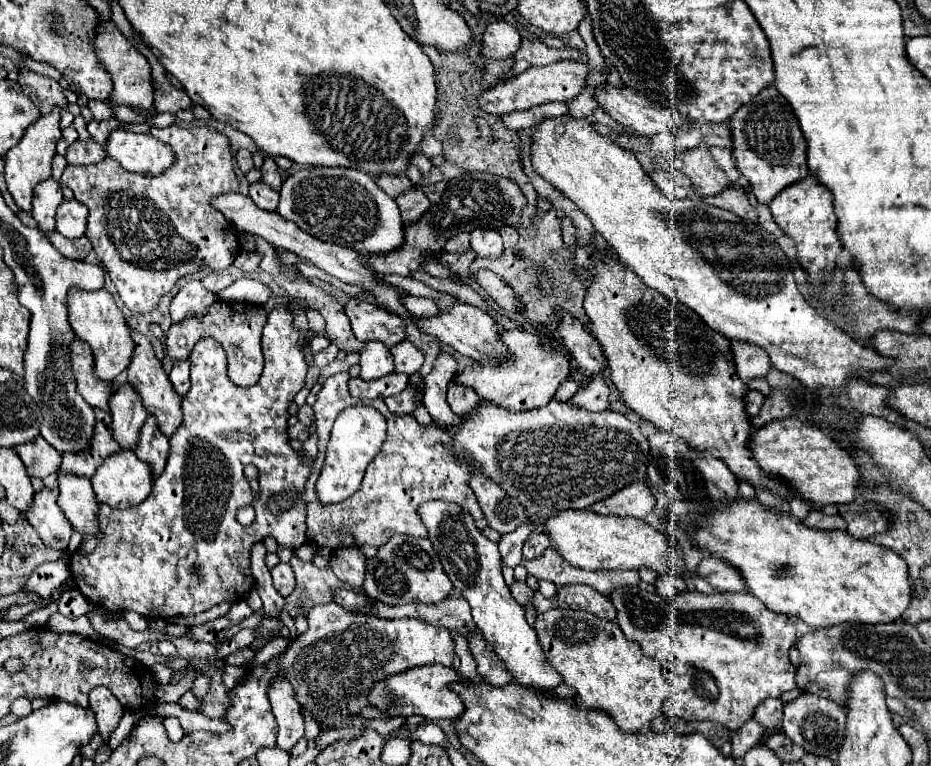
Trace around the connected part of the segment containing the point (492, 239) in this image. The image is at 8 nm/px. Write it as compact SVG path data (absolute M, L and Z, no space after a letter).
M474 230L474 232L470 232L470 246L476 252L476 256L490 258L490 260L496 260L504 250L502 238L494 230Z

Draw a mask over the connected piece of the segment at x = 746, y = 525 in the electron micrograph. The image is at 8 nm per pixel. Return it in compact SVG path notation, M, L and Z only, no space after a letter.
M740 498L740 502L732 502L728 510L720 510L720 514L712 514L712 518L698 518L694 540L712 556L732 562L744 574L748 590L770 610L796 616L812 630L830 628L844 622L892 624L902 618L914 598L908 564L896 552L868 540L856 540L846 530L812 530L790 514L774 514L764 510L758 500L746 502Z

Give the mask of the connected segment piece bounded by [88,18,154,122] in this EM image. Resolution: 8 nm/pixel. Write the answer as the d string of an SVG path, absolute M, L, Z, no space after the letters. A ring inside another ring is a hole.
M98 20L96 26L96 38L94 38L94 52L100 58L100 62L104 62L106 70L112 76L114 82L114 90L110 94L110 98L106 100L92 100L88 102L88 108L92 112L92 116L102 122L108 118L114 118L114 108L116 106L128 106L132 110L150 110L152 100L154 100L154 88L152 88L152 66L148 62L148 58L134 48L134 44L118 30L118 26L112 20Z

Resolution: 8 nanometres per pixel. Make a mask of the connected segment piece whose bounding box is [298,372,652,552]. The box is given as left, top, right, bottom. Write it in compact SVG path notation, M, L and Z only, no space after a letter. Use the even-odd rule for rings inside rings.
M340 372L330 376L324 384L322 390L316 396L314 408L314 434L318 436L318 458L312 466L312 472L306 480L304 490L298 494L298 500L304 502L306 506L306 538L308 542L318 544L318 548L330 548L332 552L342 548L342 546L382 546L388 542L392 534L410 534L410 536L428 536L428 530L418 514L418 508L424 502L430 500L444 500L444 502L456 502L464 510L468 510L476 522L476 526L482 530L486 526L486 518L480 510L480 504L476 502L476 496L470 488L470 478L472 478L472 466L470 460L478 464L478 468L484 472L486 478L492 478L508 496L516 496L524 508L530 508L536 504L536 510L552 514L560 510L584 510L590 508L594 502L600 502L608 498L610 494L622 490L624 486L632 482L646 480L646 468L650 462L650 446L648 438L642 434L640 426L630 422L624 414L614 412L614 410L604 410L604 412L588 412L576 404L562 402L558 398L552 398L544 408L534 408L534 410L522 410L522 412L512 412L504 406L496 406L490 400L480 400L480 404L468 412L464 418L460 418L458 424L454 426L438 426L436 422L422 426L416 422L414 416L410 414L392 414L384 400L356 400L348 392L348 372ZM356 404L366 404L372 408L382 408L382 416L388 422L388 436L386 442L382 444L382 452L376 454L376 458L368 464L364 480L360 484L360 490L346 498L344 502L338 502L336 506L330 508L320 508L316 502L316 492L314 492L314 482L316 476L320 474L324 454L326 454L326 442L330 436L330 426L334 424L336 416L344 410L344 406L356 406Z

